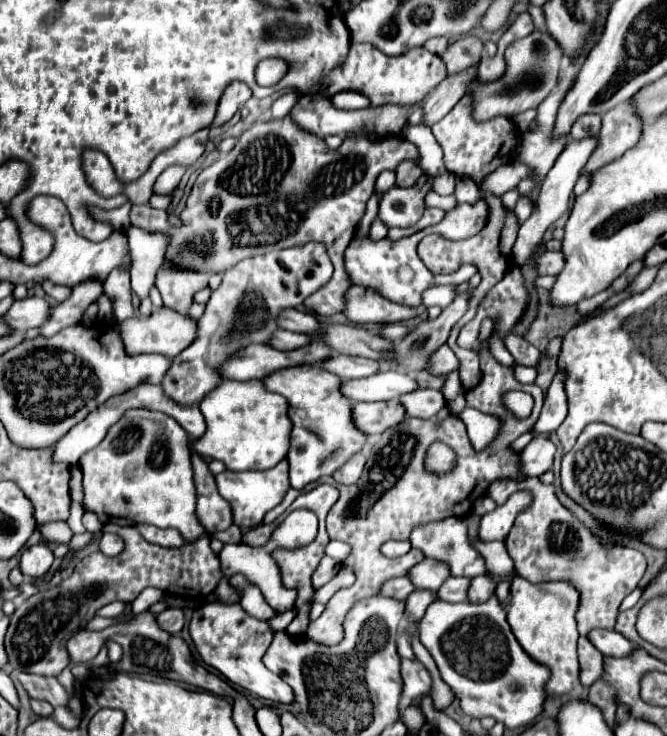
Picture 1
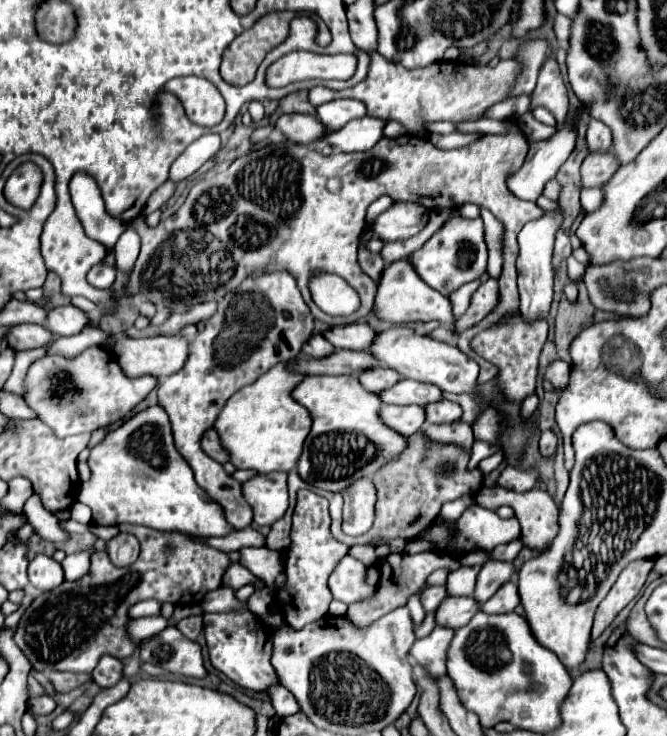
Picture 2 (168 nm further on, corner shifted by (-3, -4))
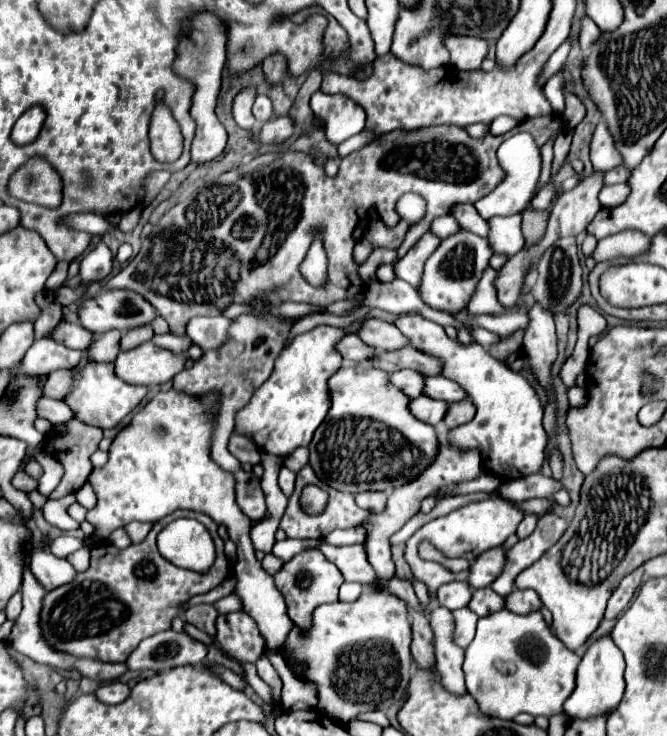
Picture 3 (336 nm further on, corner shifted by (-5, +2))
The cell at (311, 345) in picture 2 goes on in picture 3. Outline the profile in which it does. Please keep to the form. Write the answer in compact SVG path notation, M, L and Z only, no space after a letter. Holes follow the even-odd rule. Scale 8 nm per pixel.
M347 334L339 344L337 350L347 362L369 362L375 356L375 348L367 346L357 334Z

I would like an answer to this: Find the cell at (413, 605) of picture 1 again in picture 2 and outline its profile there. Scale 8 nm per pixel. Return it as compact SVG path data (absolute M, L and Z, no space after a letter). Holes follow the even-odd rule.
M447 598L447 602L443 602L443 606L439 606L439 610L433 612L435 616L435 624L437 626L449 626L449 628L459 628L465 626L473 612L479 612L479 604L473 598Z

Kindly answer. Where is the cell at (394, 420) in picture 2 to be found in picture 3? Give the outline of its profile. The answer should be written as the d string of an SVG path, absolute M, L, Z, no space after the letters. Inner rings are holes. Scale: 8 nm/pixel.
M419 396L411 400L411 412L415 418L427 424L439 424L445 418L449 404L443 400L433 400L429 396Z

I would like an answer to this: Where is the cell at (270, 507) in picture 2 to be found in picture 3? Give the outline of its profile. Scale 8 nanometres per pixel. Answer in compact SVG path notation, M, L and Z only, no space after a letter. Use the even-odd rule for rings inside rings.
M281 468L281 474L279 474L279 486L283 490L285 496L291 496L293 494L293 488L295 488L295 472L291 472L289 468Z

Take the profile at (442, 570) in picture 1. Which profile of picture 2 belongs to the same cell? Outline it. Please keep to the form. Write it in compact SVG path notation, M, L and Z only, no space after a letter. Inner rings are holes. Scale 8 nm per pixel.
M461 566L447 576L447 594L449 596L471 596L475 586L475 576L481 566Z

